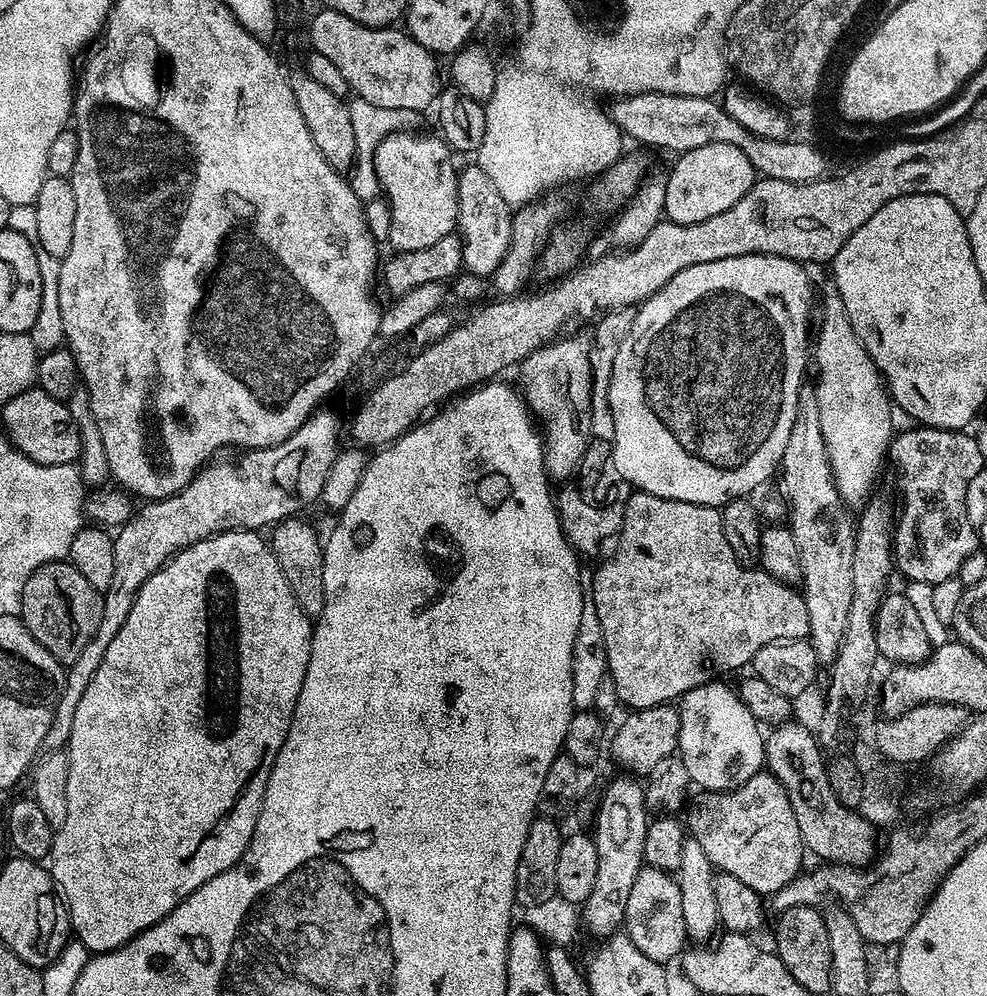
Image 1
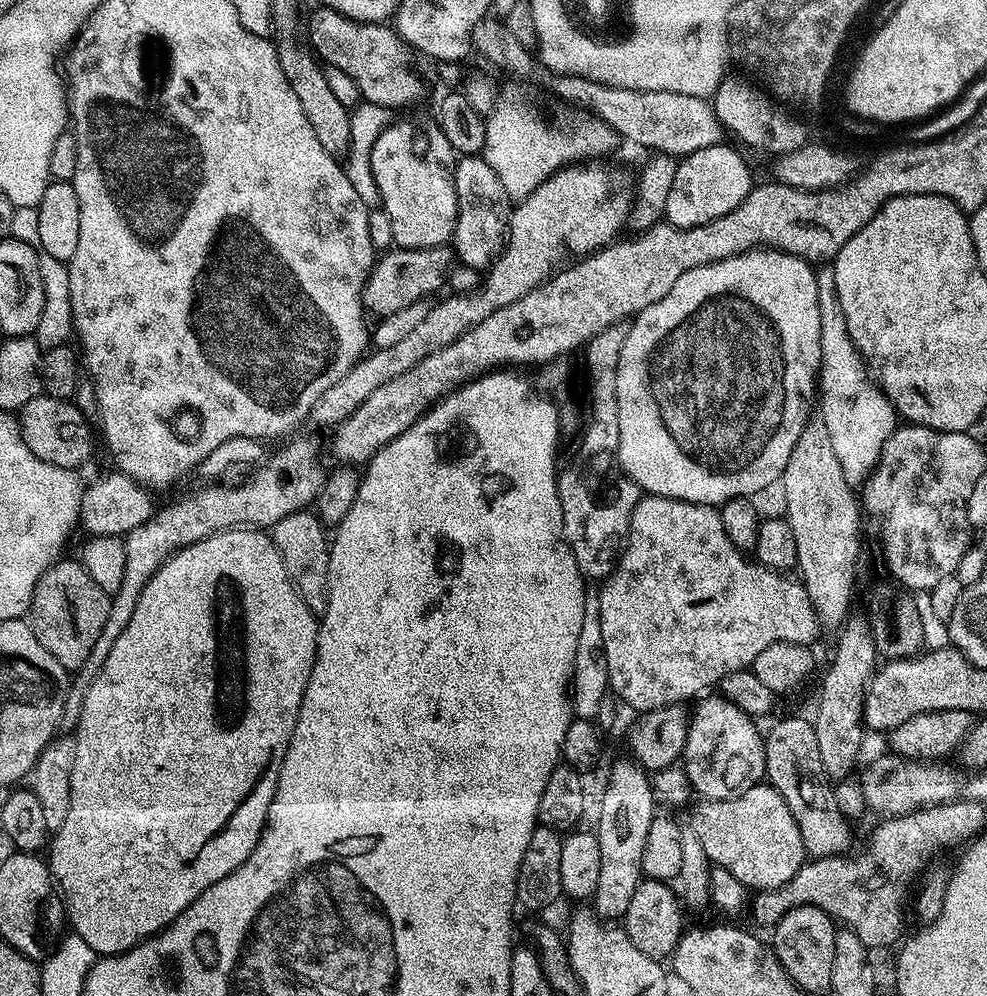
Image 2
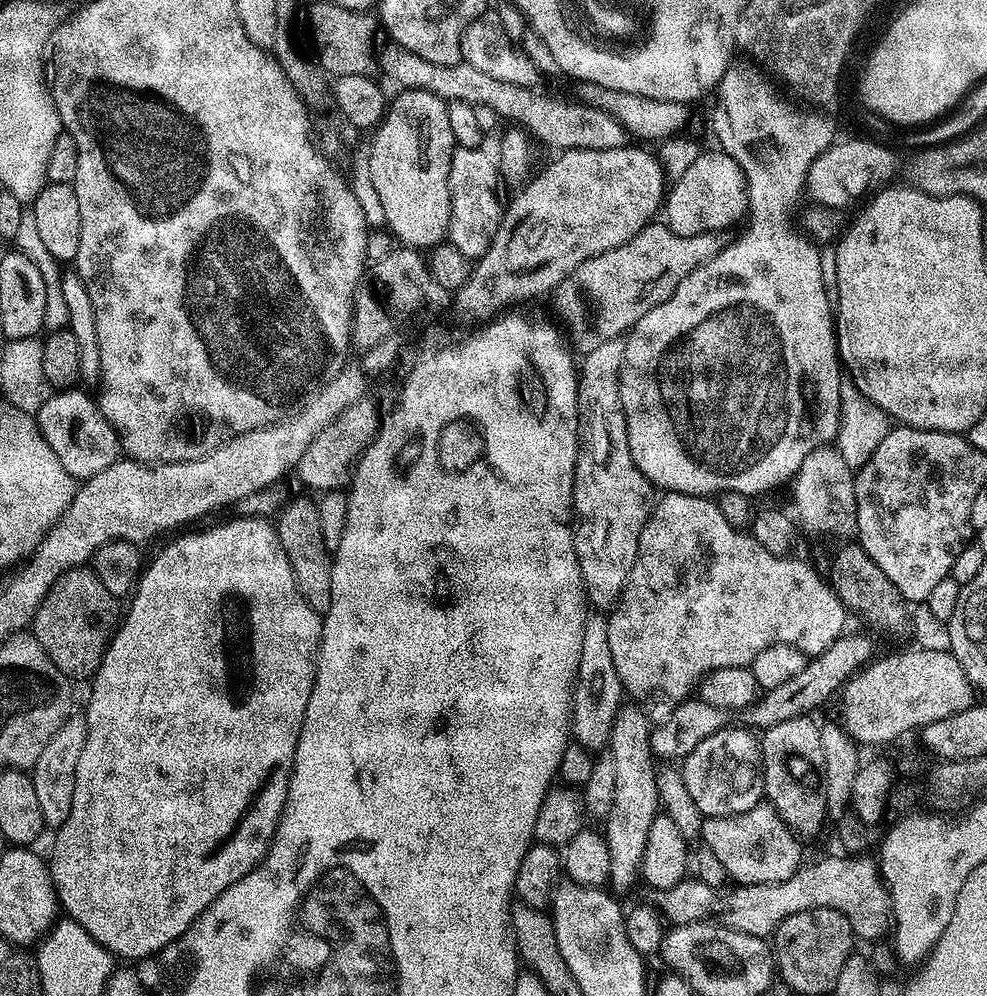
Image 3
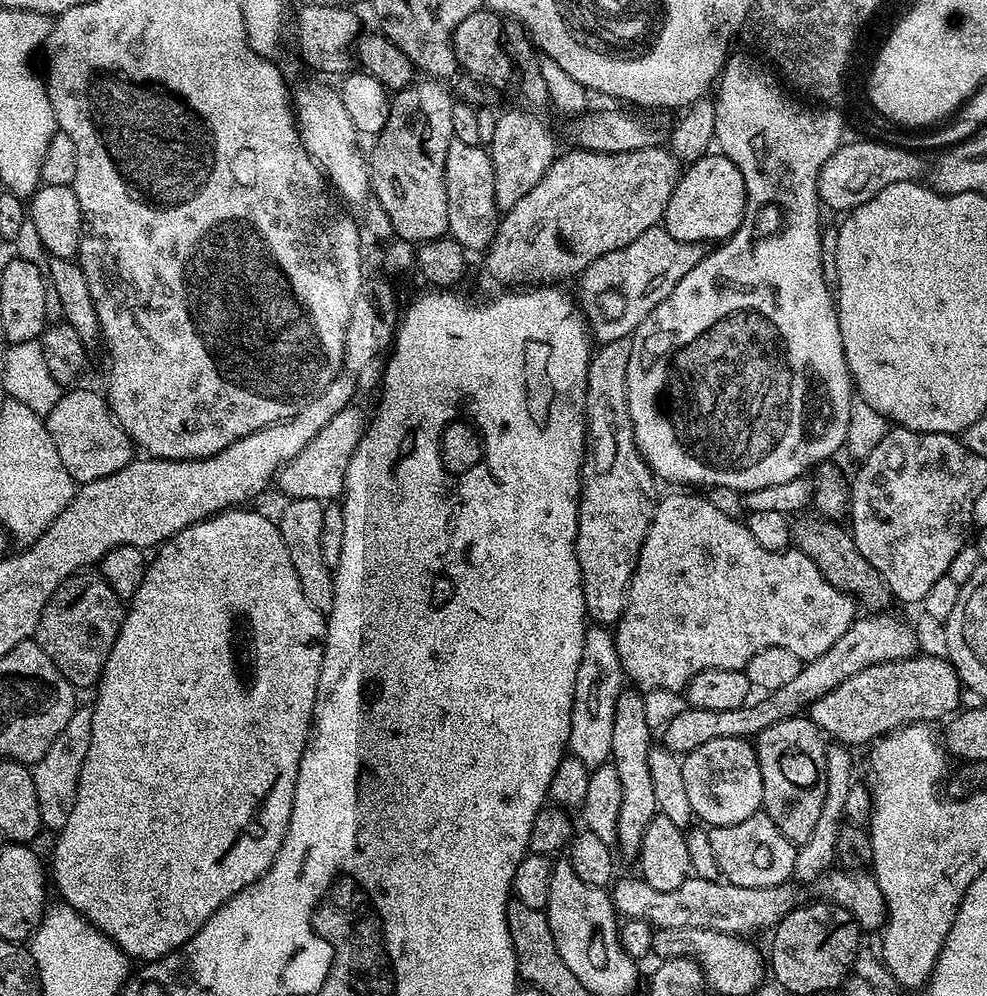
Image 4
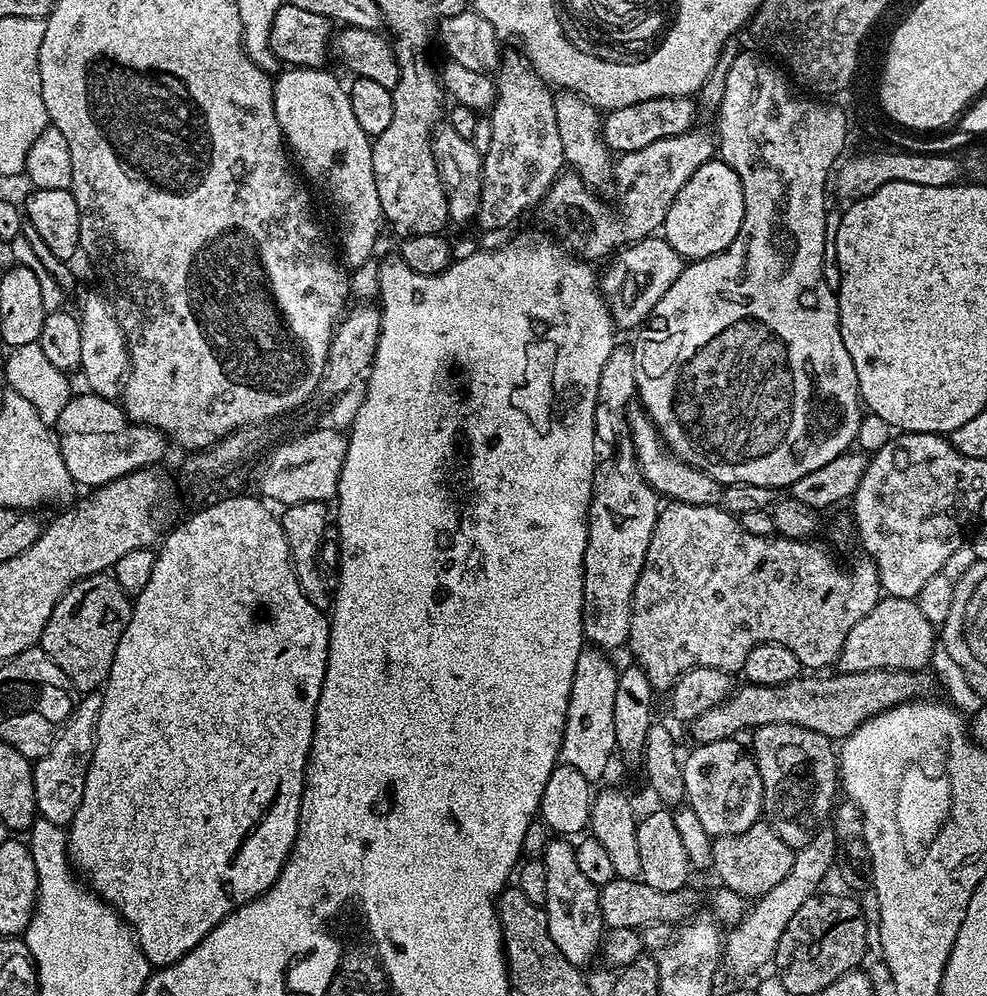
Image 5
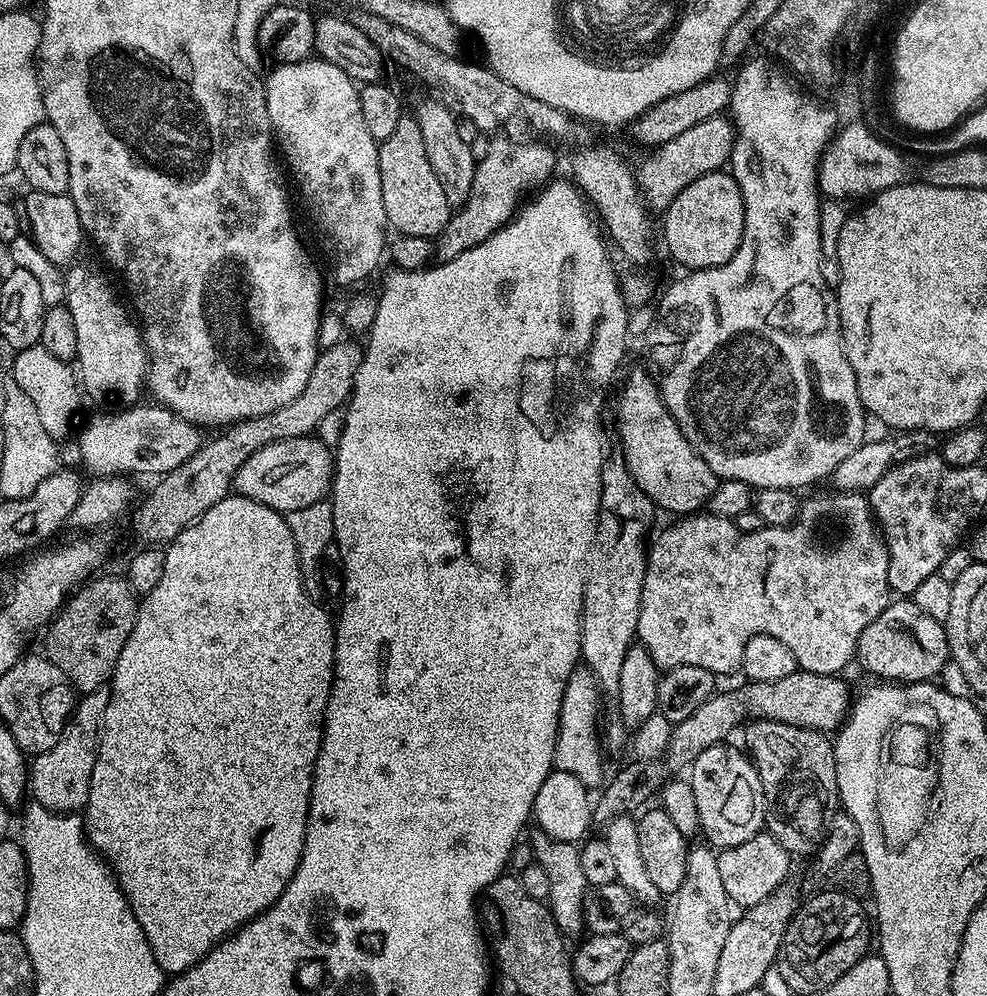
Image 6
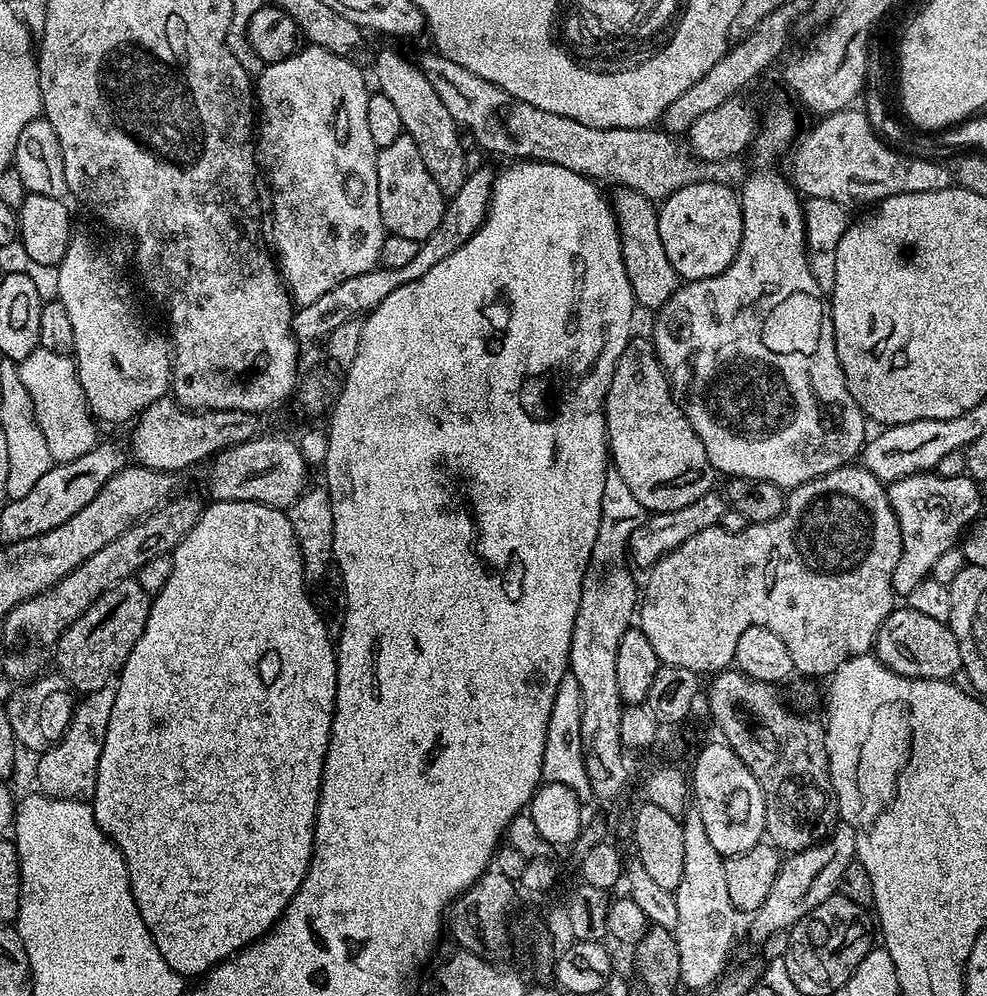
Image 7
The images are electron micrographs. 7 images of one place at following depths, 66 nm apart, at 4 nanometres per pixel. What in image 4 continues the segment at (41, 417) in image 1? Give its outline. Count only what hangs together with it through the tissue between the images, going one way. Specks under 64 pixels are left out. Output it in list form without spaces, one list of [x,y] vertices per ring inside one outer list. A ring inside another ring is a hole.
[[[81,386],[73,387],[61,395],[60,400],[46,417],[48,433],[62,458],[62,466],[80,484],[89,484],[103,476],[122,470],[134,458],[132,439],[120,429],[112,415],[107,399],[96,392],[87,392]]]

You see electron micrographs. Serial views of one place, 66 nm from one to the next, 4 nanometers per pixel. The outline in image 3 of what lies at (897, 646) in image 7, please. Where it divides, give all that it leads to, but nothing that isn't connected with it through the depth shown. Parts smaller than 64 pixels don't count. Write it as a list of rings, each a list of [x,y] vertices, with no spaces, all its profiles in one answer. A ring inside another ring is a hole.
[[[845,634],[833,642],[820,656],[811,657],[802,674],[798,674],[798,678],[792,678],[783,686],[767,689],[755,703],[735,713],[735,716],[726,709],[710,706],[705,700],[699,698],[689,698],[677,703],[673,707],[676,709],[665,718],[664,724],[657,723],[653,727],[652,755],[660,762],[683,761],[684,757],[694,750],[694,746],[698,746],[698,742],[710,738],[710,734],[718,730],[729,727],[733,720],[737,725],[749,730],[757,730],[756,728],[767,730],[778,726],[778,722],[790,722],[794,718],[803,716],[811,717],[815,708],[822,707],[839,688],[841,691],[848,681],[873,659],[873,656],[872,644],[866,637]]]

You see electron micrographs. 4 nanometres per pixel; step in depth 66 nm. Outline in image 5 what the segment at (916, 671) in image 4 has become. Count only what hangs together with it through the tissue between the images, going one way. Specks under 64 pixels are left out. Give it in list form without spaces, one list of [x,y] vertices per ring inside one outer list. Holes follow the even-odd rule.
[[[883,668],[873,672],[840,672],[836,676],[808,674],[782,683],[778,687],[745,683],[716,707],[712,707],[691,721],[695,743],[733,739],[740,731],[755,730],[762,725],[792,724],[814,730],[833,742],[842,742],[858,726],[865,724],[885,708],[905,704],[907,700],[927,697],[934,680],[927,671],[891,672]]]

